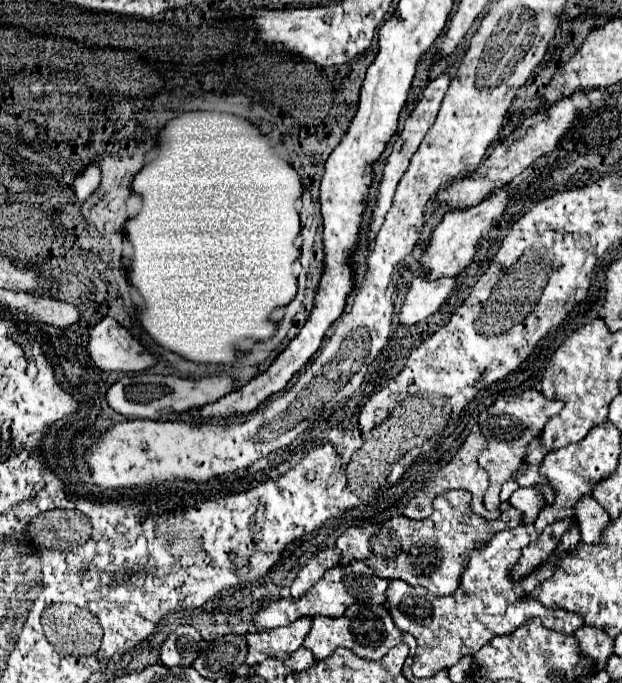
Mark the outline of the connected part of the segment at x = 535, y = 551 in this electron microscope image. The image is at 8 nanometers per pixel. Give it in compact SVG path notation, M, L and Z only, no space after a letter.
M568 519L548 525L534 543L530 543L528 547L522 549L522 557L520 557L518 565L516 565L516 573L514 575L516 577L526 575L526 573L534 571L538 565L542 565L548 559L548 555L558 547L558 541L560 541L562 533L568 527L570 527L570 521Z

